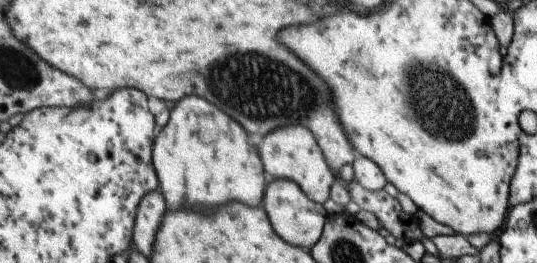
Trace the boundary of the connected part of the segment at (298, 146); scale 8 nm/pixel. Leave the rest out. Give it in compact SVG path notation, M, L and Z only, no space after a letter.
M291 125L273 131L264 137L258 149L264 163L264 171L274 180L296 182L309 198L319 204L332 197L332 188L338 179L337 173L324 159L323 150L320 149L315 134L307 126Z

